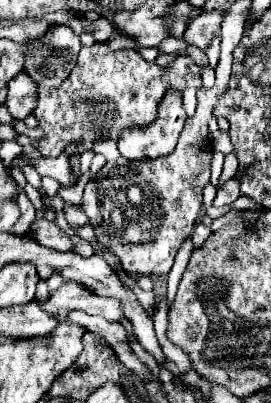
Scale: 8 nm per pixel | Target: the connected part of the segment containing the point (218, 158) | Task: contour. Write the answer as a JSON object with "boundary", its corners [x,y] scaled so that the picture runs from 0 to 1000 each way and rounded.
{"boundary":[[[793,372],[782,375],[782,382],[786,385],[782,385],[782,397],[779,397],[775,452],[790,464],[801,467],[804,442],[812,439],[819,429],[830,387],[819,380]]]}

